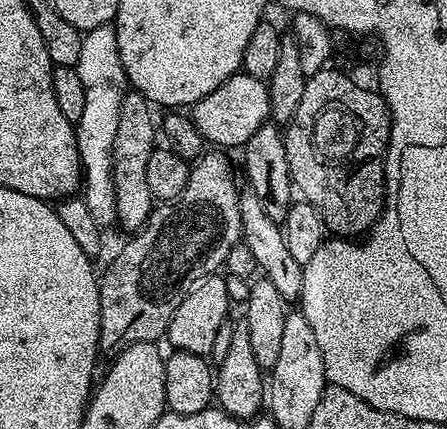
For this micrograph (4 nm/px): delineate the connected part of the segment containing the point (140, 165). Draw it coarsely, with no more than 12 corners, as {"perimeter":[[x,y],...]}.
{"perimeter":[[133,89],[112,141],[117,226],[137,233],[156,201],[152,104]]}

